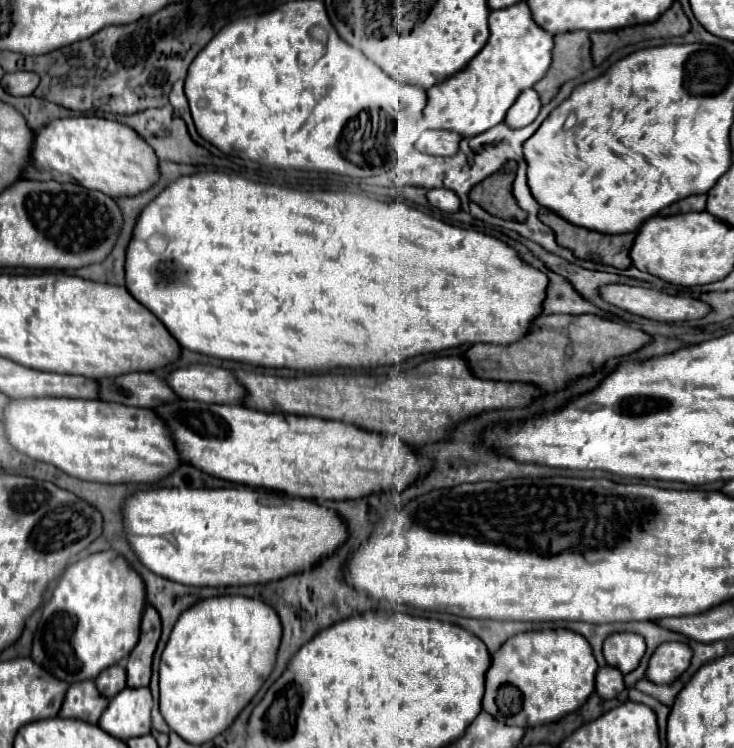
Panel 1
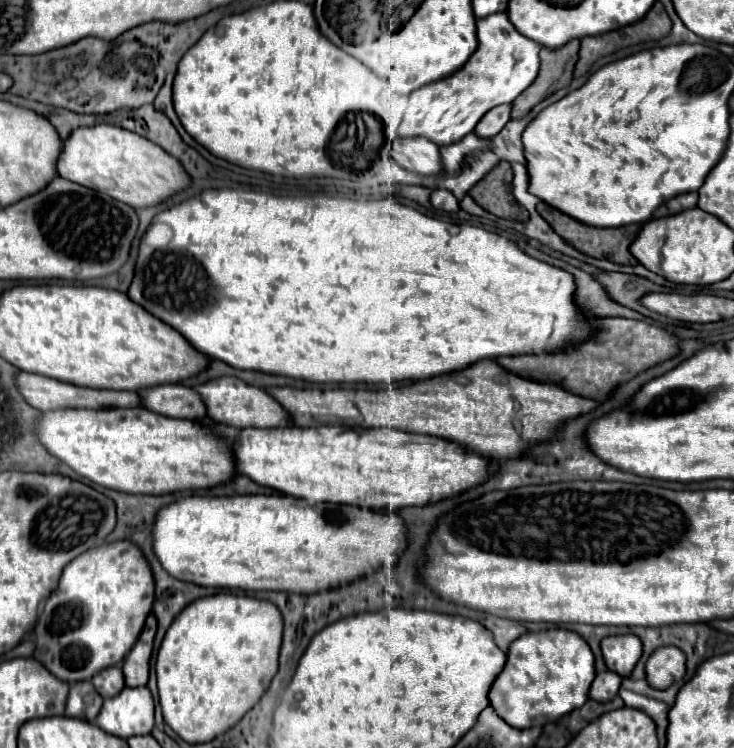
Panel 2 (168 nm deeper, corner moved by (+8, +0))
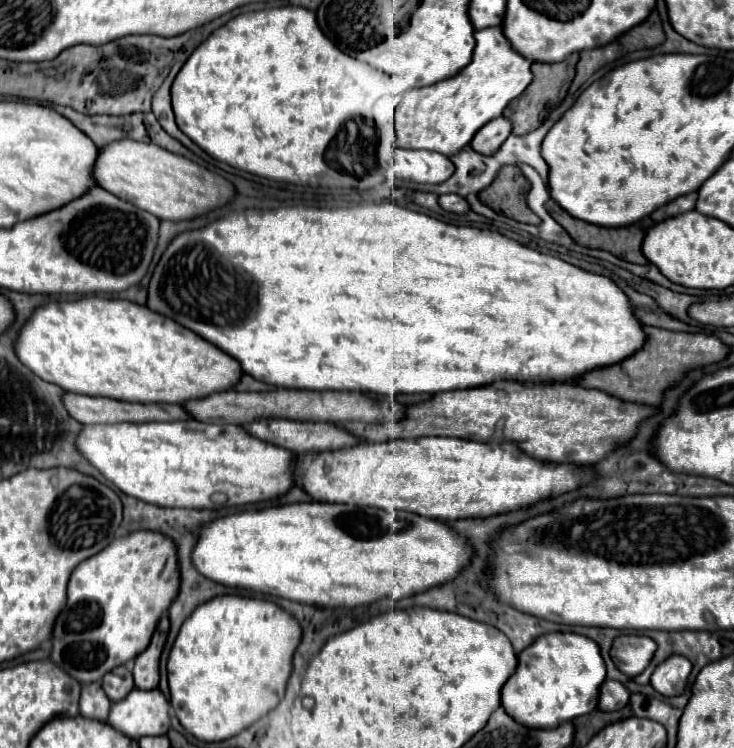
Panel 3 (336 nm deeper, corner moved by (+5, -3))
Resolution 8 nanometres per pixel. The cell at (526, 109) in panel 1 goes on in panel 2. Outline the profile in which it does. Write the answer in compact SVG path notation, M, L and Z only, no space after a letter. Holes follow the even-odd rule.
M502 104L502 108L492 108L486 116L482 116L478 128L474 128L474 134L482 138L494 138L508 122L510 122L510 106Z

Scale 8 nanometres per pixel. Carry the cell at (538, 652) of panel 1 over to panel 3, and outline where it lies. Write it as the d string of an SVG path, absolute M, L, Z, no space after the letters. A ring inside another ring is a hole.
M547 633L535 639L533 645L529 645L527 649L523 649L517 659L519 665L515 673L507 679L507 683L501 689L501 705L507 711L507 715L513 717L517 723L533 729L549 729L573 717L587 715L597 707L597 691L605 681L605 663L593 639L577 633Z

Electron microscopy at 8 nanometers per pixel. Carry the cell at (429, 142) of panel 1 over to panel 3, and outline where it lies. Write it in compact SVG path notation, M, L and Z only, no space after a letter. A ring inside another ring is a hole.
M395 149L393 171L397 179L413 183L443 183L453 175L449 157L425 149Z

